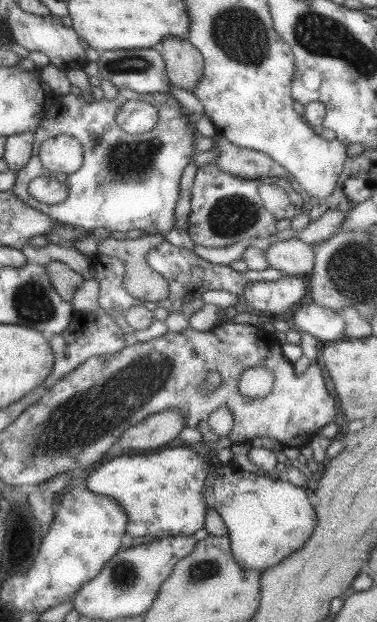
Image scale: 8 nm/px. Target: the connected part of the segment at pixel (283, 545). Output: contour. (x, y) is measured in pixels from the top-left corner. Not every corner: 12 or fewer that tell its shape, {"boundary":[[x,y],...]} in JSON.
{"boundary":[[244,463],[215,470],[212,507],[242,568],[266,570],[317,524],[308,488]]}

